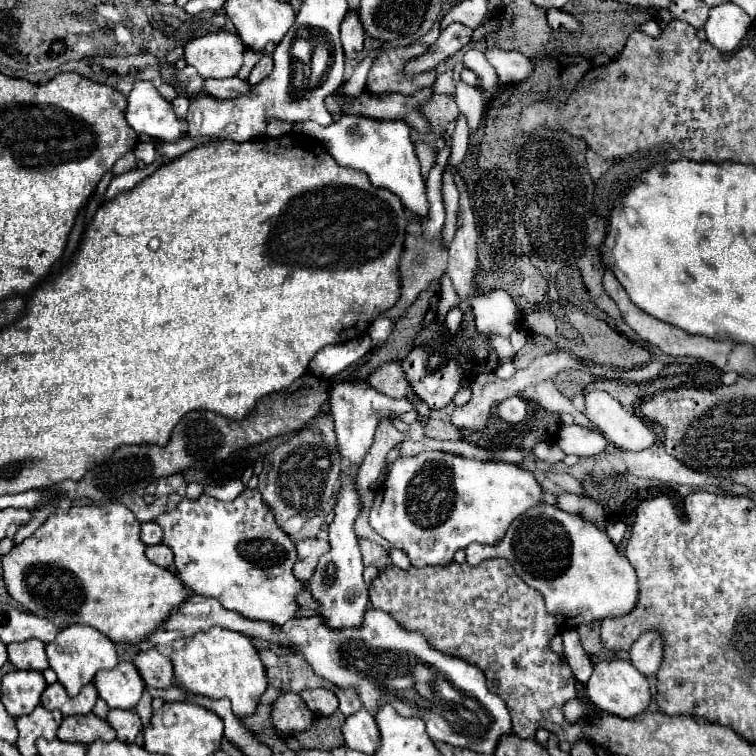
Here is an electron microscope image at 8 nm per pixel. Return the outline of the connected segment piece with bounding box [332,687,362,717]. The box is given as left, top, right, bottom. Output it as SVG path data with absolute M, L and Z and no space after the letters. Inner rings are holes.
M334 687L332 689L334 691L334 695L338 697L338 701L340 701L340 711L348 717L348 715L352 715L352 713L356 713L360 707L362 707L362 701L358 699L358 693L356 693L356 689L338 689L338 687Z

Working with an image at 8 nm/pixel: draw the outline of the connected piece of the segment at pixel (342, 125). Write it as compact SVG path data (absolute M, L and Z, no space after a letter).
M342 117L338 123L322 127L320 133L308 133L318 139L328 153L352 169L362 169L374 187L382 187L400 197L402 205L414 215L426 219L430 213L426 183L420 173L420 161L410 141L410 127L402 121L376 121L368 117Z

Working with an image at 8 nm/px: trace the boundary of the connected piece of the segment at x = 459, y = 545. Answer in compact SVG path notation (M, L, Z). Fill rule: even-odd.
M424 451L414 457L398 457L392 463L382 489L376 493L368 521L392 547L402 549L414 567L448 565L458 549L466 549L474 541L484 545L498 543L510 523L526 509L538 505L540 497L542 487L534 475L514 463L480 461L442 451Z

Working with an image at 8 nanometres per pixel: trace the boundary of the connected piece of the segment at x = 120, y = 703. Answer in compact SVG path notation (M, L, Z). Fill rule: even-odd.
M118 663L114 669L100 671L94 685L108 707L116 709L134 709L144 691L144 681L132 663Z

